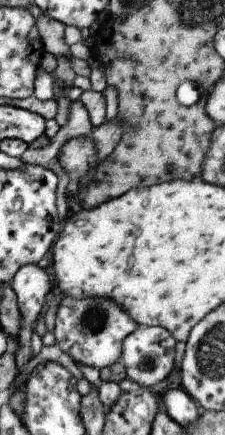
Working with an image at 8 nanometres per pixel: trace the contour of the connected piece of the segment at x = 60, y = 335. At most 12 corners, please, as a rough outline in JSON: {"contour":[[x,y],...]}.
{"contour":[[60,297],[53,333],[78,367],[119,361],[137,322],[112,300]]}

